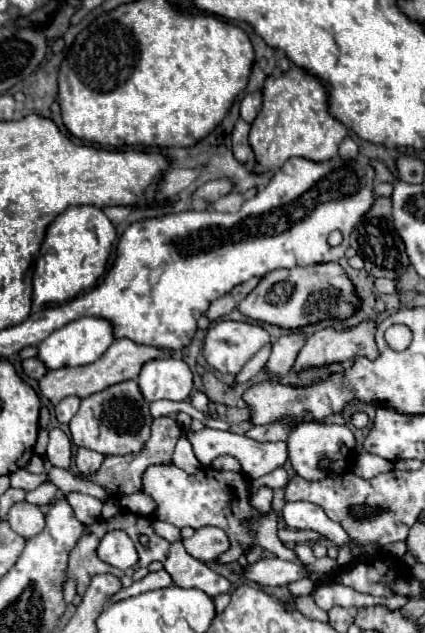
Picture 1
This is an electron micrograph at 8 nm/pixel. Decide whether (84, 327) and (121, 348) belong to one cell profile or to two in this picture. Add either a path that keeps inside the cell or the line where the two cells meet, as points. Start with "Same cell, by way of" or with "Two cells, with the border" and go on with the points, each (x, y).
Two cells, with the border (48, 371), (58, 370), (65, 366), (73, 367), (92, 364), (107, 351), (107, 348), (116, 339)

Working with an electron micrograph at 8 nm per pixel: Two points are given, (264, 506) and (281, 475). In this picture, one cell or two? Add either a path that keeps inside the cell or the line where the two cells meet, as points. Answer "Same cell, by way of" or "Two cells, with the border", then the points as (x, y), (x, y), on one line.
Two cells, with the border (250, 497), (253, 497), (261, 488), (267, 487), (272, 489)

